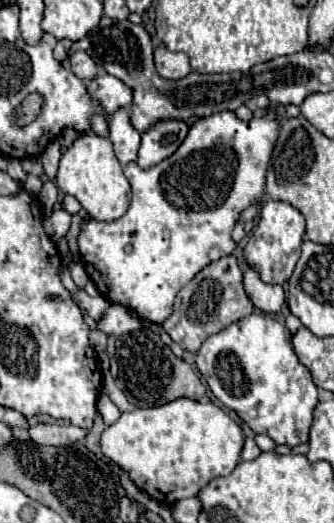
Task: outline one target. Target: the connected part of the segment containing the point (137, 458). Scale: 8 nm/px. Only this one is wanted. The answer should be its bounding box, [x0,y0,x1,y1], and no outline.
[102,398,244,506]

